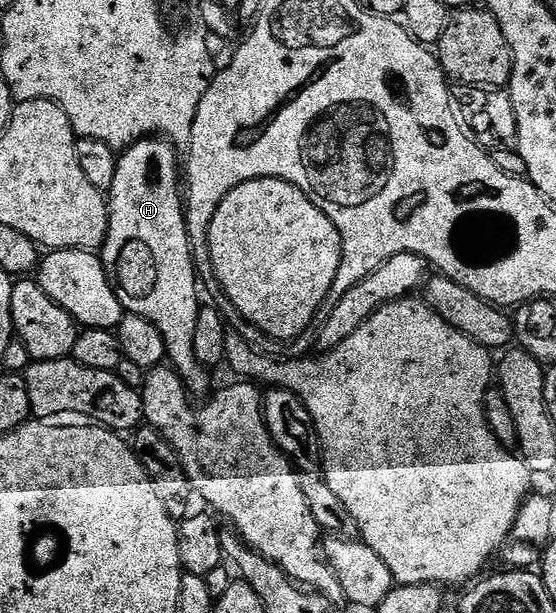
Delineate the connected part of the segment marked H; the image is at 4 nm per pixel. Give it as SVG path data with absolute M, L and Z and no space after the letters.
M144 139L135 142L119 157L117 176L113 178L109 194L107 237L101 246L101 256L107 277L124 310L141 315L141 319L149 319L149 323L161 331L161 339L165 339L166 360L183 380L188 393L210 394L208 366L202 365L197 359L197 351L193 351L193 335L197 335L197 315L201 302L195 290L197 266L191 255L191 240L187 234L185 193L181 188L181 157L175 153L178 153L176 146L166 139Z

